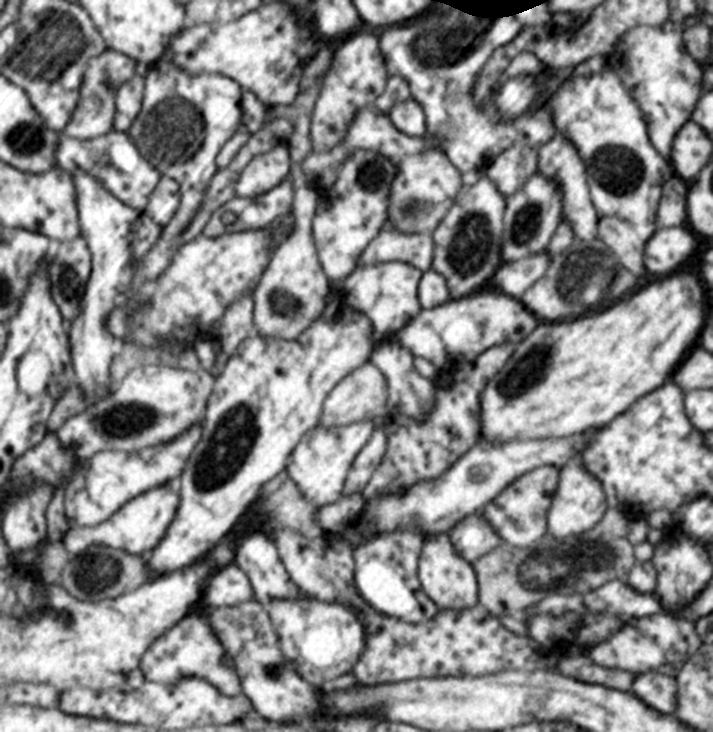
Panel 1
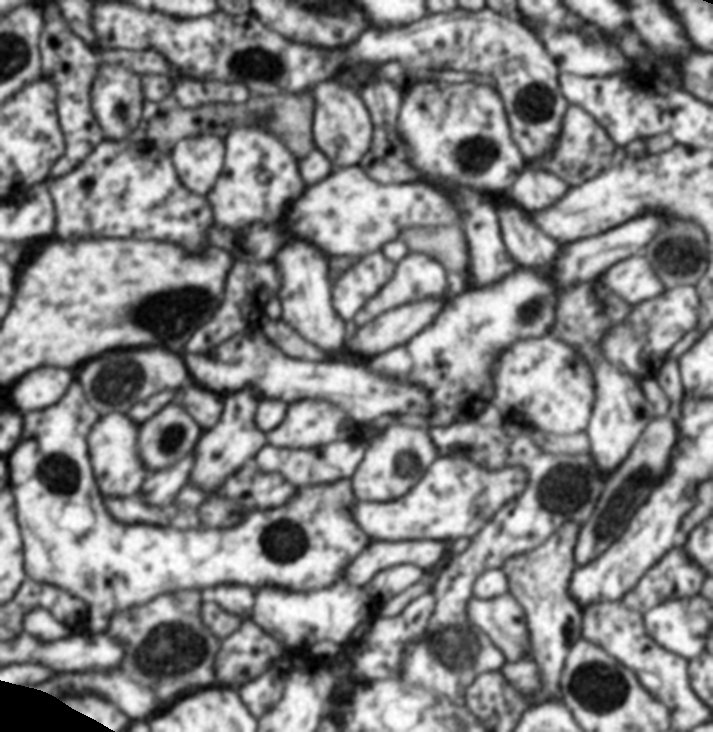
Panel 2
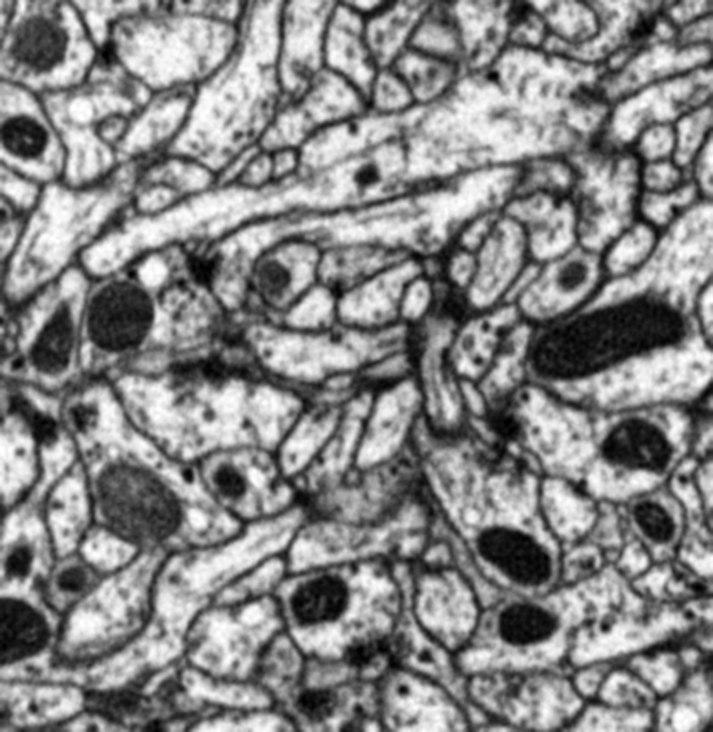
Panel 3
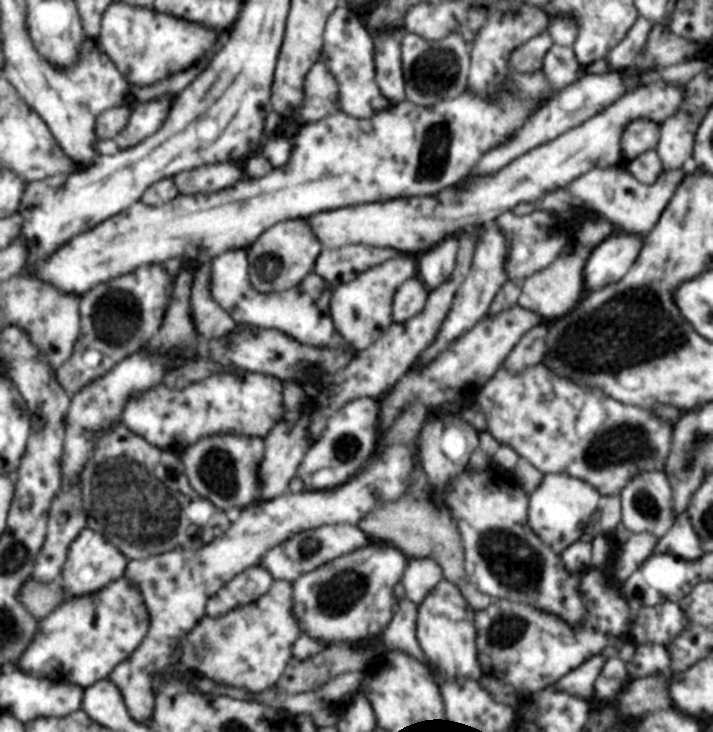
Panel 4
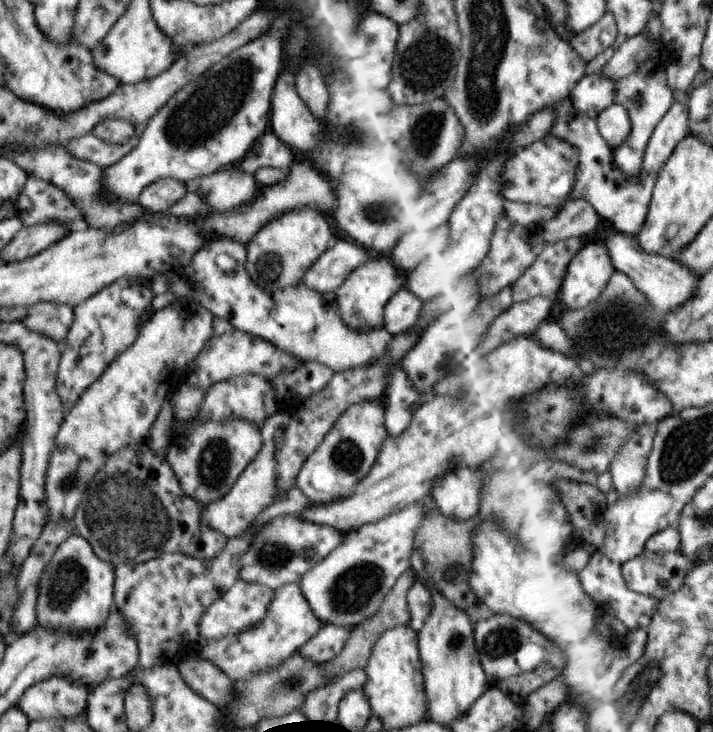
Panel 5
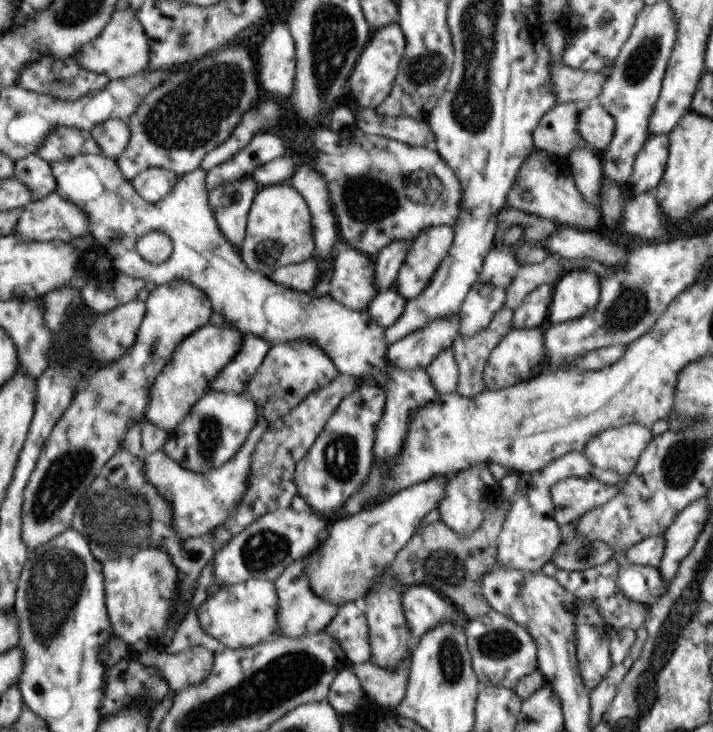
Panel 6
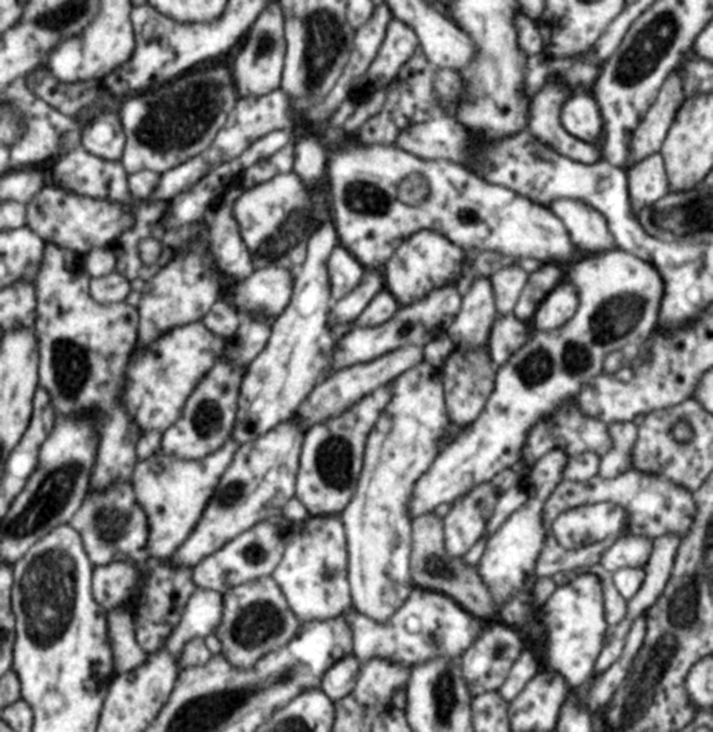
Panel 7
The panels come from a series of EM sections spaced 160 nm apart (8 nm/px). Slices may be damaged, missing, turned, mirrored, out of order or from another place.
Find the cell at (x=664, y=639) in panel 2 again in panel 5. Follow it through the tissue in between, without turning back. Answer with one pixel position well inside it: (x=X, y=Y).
(x=2, y=183)

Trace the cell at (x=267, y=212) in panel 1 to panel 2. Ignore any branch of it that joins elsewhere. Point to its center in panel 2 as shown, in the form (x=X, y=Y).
(x=424, y=552)

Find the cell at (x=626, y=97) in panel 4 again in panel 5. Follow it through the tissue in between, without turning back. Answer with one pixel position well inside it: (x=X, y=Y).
(x=544, y=174)

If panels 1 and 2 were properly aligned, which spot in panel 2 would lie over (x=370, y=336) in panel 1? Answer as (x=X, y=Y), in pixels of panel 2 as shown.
(x=334, y=390)

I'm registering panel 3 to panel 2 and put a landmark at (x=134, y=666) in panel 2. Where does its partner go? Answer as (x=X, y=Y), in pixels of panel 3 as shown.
(x=473, y=11)

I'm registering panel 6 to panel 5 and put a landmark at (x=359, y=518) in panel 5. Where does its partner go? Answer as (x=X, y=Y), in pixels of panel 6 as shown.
(x=357, y=512)

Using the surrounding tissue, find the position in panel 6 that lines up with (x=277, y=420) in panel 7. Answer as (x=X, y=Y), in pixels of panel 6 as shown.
(x=277, y=420)

